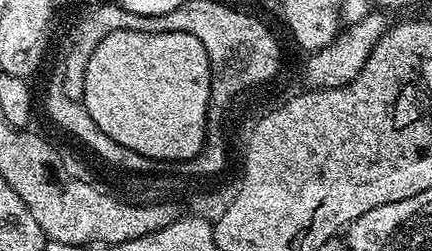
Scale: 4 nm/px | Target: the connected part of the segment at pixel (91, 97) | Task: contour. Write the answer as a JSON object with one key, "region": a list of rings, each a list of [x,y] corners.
{"region":[[[115,31],[87,60],[83,105],[95,124],[124,147],[155,160],[184,164],[206,143],[211,88],[207,51],[195,36],[187,32]]]}

